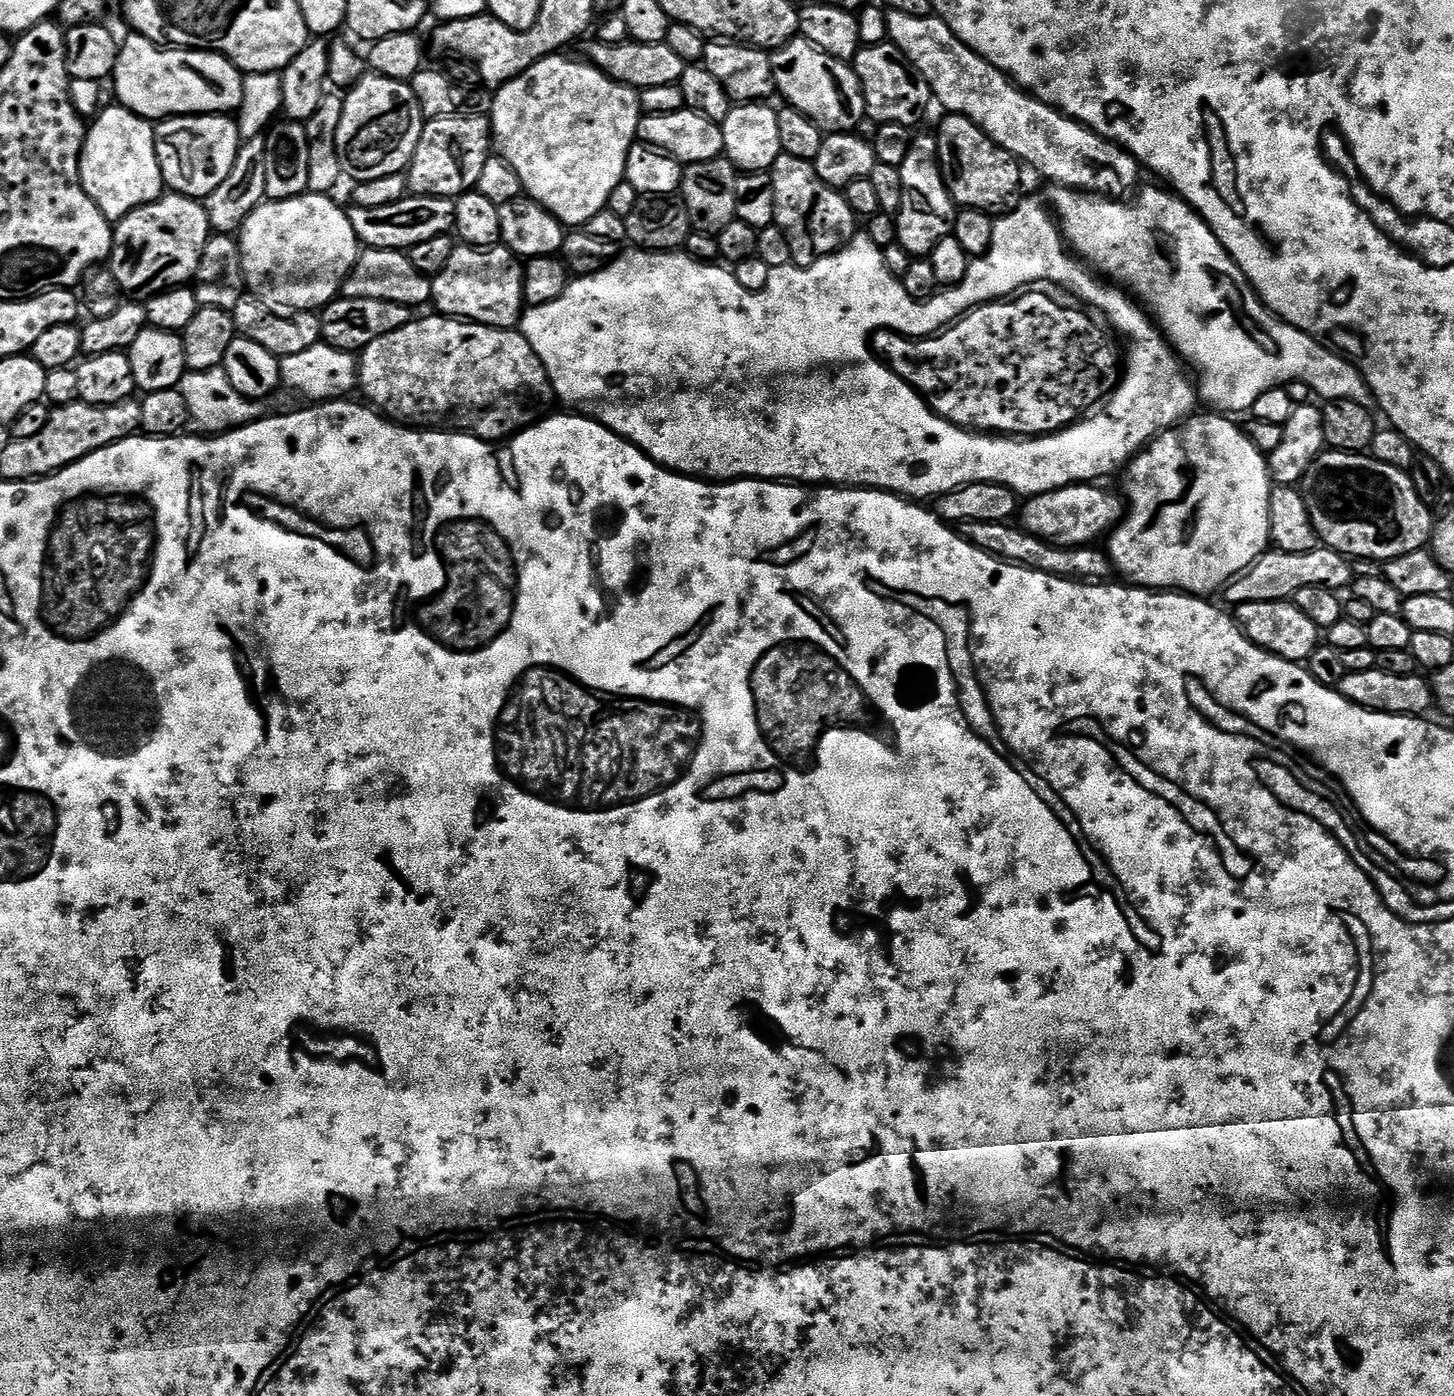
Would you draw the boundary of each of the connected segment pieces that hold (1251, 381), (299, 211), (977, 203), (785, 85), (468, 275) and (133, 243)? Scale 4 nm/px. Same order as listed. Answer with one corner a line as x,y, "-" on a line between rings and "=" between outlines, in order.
1052,186
1050,188
1048,196
1046,195
1046,200
1050,205
1051,211
1054,213
1055,219
1060,225
1060,230
1067,247
1071,249
1085,265
1093,264
1093,266
1097,268
1097,270
1095,269
1097,273
1105,272
1106,275
1116,279
1117,281
1113,281
1115,281
1117,285
1127,289
1127,291
1151,313
1160,331
1164,333
1172,347
1175,348
1177,356
1184,361
1185,365
1191,366
1193,369
1196,367
1197,370
1200,371
1200,380
1198,376
1199,399
1203,401
1203,403
1205,400
1208,404
1216,404
1215,411
1217,413
1247,413
1254,406
1254,402
1258,402
1258,397
1260,397
1261,394
1266,394
1266,390
1285,387
1295,380
1301,380
1309,384
1313,393
1315,393
1317,397
1321,396
1321,401
1324,402
1329,400
1349,400
1350,402
1358,402
1359,404
1366,405
1373,403
1374,397
1372,391
1368,388
1366,381
1364,381
1363,374
1356,369
1356,365
1353,364
1347,356
1333,350
1329,345
1316,340
1313,336
1308,335
1308,333
1298,330
1294,326
1290,326
1287,322
1281,320
1280,317
1273,314
1273,312
1264,305
1263,300
1256,295
1256,291
1253,290
1251,284
1249,284
1246,274
1242,274
1242,270
1238,270
1238,266
1230,258
1230,254
1222,246
1222,242
1216,237
1216,231
1212,229
1185,200
1181,200
1179,196
1173,194
1171,191
1165,190
1163,187
1160,187
1161,189
1141,187
1135,195
1128,199
1102,196
1078,188
1065,188
1063,186
=
305,194
303,196
295,196
289,200
268,200
258,205
251,214
246,218
246,222
240,227
238,239
240,241
240,253
242,254
242,266
244,267
244,278
247,287
251,289
255,295
263,298
265,301
271,302
276,306
283,306
288,310
320,310
324,305
329,304
331,300
337,299
341,295
344,280
348,273
352,271
352,267
356,265
356,260
362,251
362,245
356,238
356,231
350,222
347,211
332,201
333,197
328,194
=
965,116
943,117
940,129
934,132
938,146
938,158
946,190
952,195
952,203
960,208
974,208
999,218
1005,212
1020,205
1020,168
1021,161
1012,156
998,142
994,142
970,118
=
801,35
795,36
788,44
775,49
771,53
772,69
774,70
774,82
777,93
782,97
783,103
789,108
797,108
806,118
814,121
825,133
830,132
856,132
860,123
866,120
866,102
862,94
860,79
856,76
855,67
851,63
834,58
826,54
814,42
810,42
=
457,246
450,262
432,277
432,299
441,316
472,320
495,328
515,329
524,314
524,264
509,248
469,248
=
165,194
154,202
135,208
118,221
112,234
110,267
114,278
118,278
121,293
137,292
140,298
147,298
167,288
187,285
195,277
202,262
202,250
209,235
208,215
199,199
179,194

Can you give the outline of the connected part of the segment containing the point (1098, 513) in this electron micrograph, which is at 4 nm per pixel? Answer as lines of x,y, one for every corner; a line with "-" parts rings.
1096,482
1071,484
1058,490
1027,497
1018,512
1018,520
1026,531
1059,545
1060,548
1083,548
1097,543
1124,518
1126,504
1119,495
1107,492

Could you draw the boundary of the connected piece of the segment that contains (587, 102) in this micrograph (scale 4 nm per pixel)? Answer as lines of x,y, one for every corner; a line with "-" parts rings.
557,54
542,58
538,62
534,62
534,66
530,66
530,70
518,74
518,78
506,82
498,89
498,94
493,95
496,97
492,100
490,119
495,151
503,156
506,162
510,162
514,166
526,195
532,200
536,200
546,210
550,210
552,214
557,216
561,224
569,229
576,230
581,226
586,226
590,222
590,218
594,218
594,214
598,214
604,208
607,208
610,202
610,194
614,194
614,189
618,185
625,183
626,158
630,154
633,144
637,143
638,140
636,131
640,125
642,109
640,107
640,94
637,89
630,87
628,84
619,84
618,81
612,80
607,73
591,62
579,64
578,61
567,60
566,57
567,55

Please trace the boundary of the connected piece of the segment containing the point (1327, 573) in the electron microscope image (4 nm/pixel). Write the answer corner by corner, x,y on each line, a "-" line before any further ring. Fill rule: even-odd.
1318,546
1306,554
1290,554
1279,550
1269,550
1260,555
1246,571
1229,580
1222,589
1223,603
1228,606
1246,602
1274,602
1292,600
1302,586
1327,586
1333,590
1347,589
1353,583
1353,565
1349,557
1333,548

